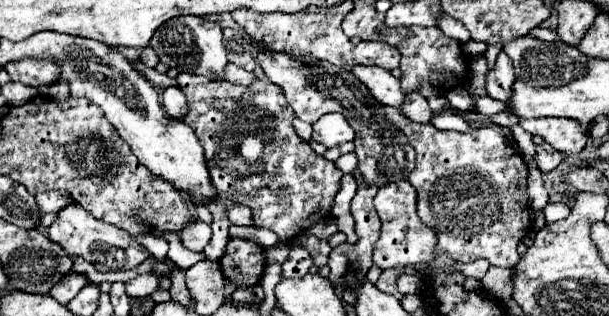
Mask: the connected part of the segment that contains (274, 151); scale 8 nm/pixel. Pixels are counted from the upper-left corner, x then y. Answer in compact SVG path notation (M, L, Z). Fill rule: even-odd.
M180 73L176 81L188 99L188 113L182 117L182 121L194 129L200 145L204 147L206 165L210 169L210 181L214 189L218 189L218 201L210 201L208 205L208 211L214 217L210 223L212 239L204 247L204 253L208 259L218 261L228 243L230 221L226 217L226 205L220 205L220 201L224 199L228 201L232 199L242 205L248 205L252 209L254 225L274 231L280 237L280 241L288 241L296 237L298 233L312 227L316 221L330 215L332 201L340 189L342 171L332 161L314 153L314 149L298 137L292 125L294 109L288 105L282 89L262 79L256 79L252 85L244 87L244 85L228 83L226 79L204 81L204 77L192 75L192 73ZM280 187L286 187L286 191L280 193L278 191Z

